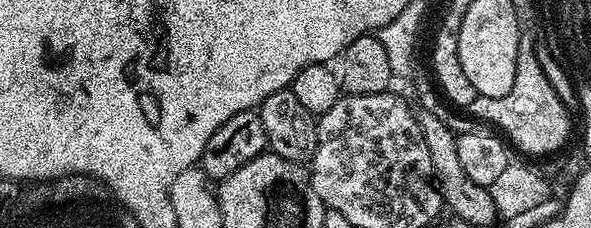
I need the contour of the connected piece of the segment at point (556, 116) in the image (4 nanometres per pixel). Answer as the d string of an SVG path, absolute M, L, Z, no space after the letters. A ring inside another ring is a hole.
M523 56L517 58L513 90L509 90L505 98L496 100L476 95L469 109L470 115L475 115L479 120L492 120L496 124L494 127L512 145L515 143L521 151L528 152L531 156L547 156L550 152L557 151L571 136L572 113L569 110L561 110L565 100L563 96L559 97L556 85L553 82L543 82L548 75L545 66L537 66L537 62L523 62Z

